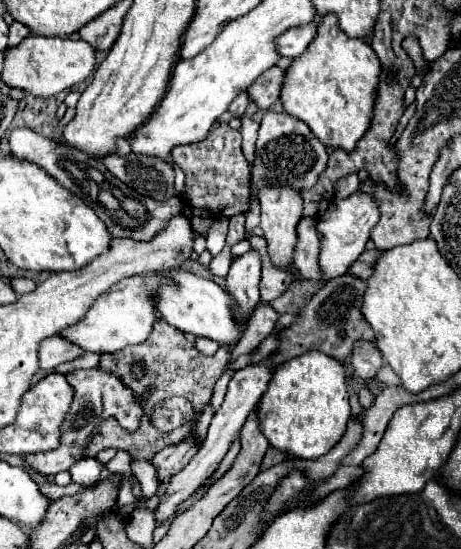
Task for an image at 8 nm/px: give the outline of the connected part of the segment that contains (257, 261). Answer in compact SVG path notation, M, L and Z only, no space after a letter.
M249 250L235 258L227 274L227 292L239 306L239 316L249 318L259 302L259 280L261 280L261 254Z

